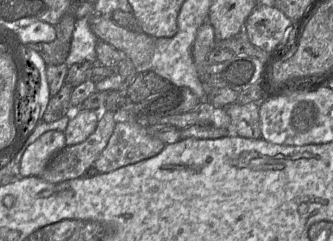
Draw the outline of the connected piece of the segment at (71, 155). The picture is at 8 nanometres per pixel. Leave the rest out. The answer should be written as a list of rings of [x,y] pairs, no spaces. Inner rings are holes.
[[[114,111],[101,112],[94,132],[83,142],[57,152],[39,177],[49,183],[60,183],[85,176],[106,147],[115,124]]]

